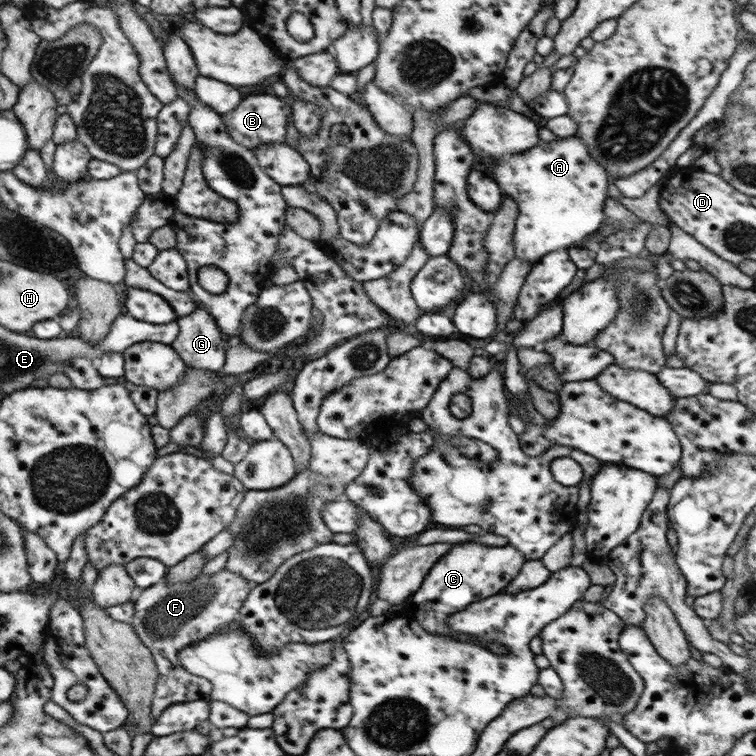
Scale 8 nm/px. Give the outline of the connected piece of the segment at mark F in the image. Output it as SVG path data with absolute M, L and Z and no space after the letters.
M223 568L216 574L202 572L188 582L169 582L163 579L143 589L142 594L135 600L135 616L131 625L151 649L159 671L155 698L151 705L154 722L164 709L172 704L210 697L213 684L189 673L180 665L178 653L188 645L204 640L209 634L236 620L240 607L254 586L254 582Z

